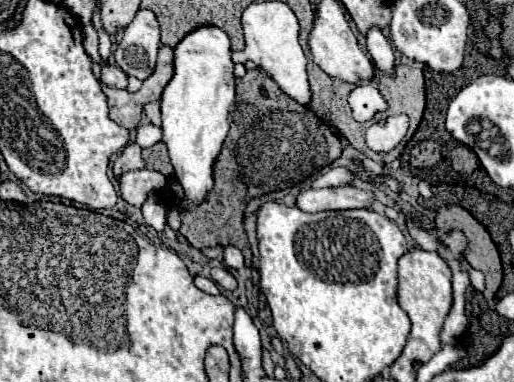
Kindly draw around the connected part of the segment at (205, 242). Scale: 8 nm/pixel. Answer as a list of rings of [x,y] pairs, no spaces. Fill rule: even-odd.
[[[250,68],[236,80],[236,104],[230,118],[232,132],[222,144],[218,162],[214,164],[214,188],[202,204],[188,202],[182,186],[174,178],[164,142],[144,148],[142,156],[146,160],[146,168],[166,176],[168,182],[162,190],[162,200],[164,204],[178,208],[182,218],[180,234],[184,238],[198,250],[212,248],[214,244],[232,244],[244,254],[246,266],[252,266],[252,252],[244,230],[246,204],[256,196],[290,188],[320,172],[324,168],[324,156],[326,166],[330,166],[336,158],[340,158],[342,142],[314,112],[306,106],[298,106],[292,98],[286,98],[278,84],[260,68]],[[262,88],[266,88],[266,94],[260,92]]]

